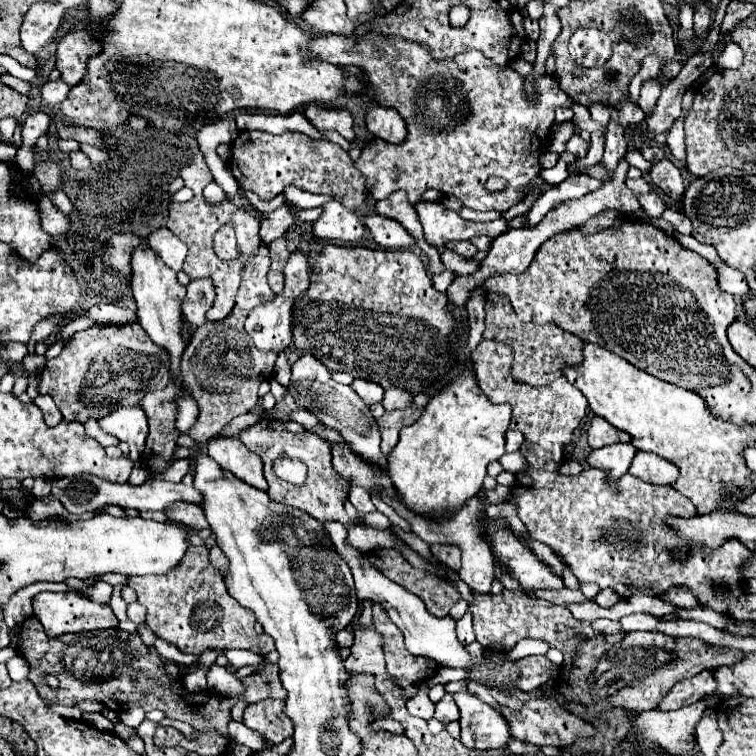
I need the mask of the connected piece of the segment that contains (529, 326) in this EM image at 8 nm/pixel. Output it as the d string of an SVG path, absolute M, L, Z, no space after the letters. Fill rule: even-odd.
M487 292L484 310L486 310L486 316L484 316L486 328L482 332L482 338L504 342L514 350L514 362L512 362L510 374L516 382L522 382L528 386L544 386L544 384L550 384L552 380L564 376L566 366L582 364L584 342L578 336L574 336L554 324L520 322L518 316L514 316L510 300L505 295Z

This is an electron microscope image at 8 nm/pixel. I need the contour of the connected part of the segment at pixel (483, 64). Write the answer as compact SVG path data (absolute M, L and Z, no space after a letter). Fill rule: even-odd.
M366 32L356 44L352 36L314 36L310 40L310 52L316 60L324 60L336 66L360 66L372 88L372 96L378 106L394 108L408 126L408 136L402 144L388 144L382 140L372 142L362 150L362 156L354 162L356 168L366 176L366 188L374 200L382 200L396 190L404 190L412 204L418 202L420 194L434 188L440 194L450 194L462 200L466 208L478 212L506 212L520 202L520 188L530 184L540 172L538 160L546 150L546 134L554 122L554 110L558 106L572 106L570 96L560 90L554 76L544 74L536 84L536 102L528 100L522 84L524 78L510 66L498 66L490 58L482 56L478 50L466 50L454 58L436 60L426 50L426 44L406 40L402 36L384 36L378 32ZM490 176L502 176L508 186L506 192L486 192L482 188L484 180Z

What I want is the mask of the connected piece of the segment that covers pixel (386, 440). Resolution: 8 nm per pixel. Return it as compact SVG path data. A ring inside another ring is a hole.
M410 404L408 408L384 412L382 418L376 418L380 436L382 436L380 450L382 450L384 456L388 456L394 450L394 446L398 444L398 432L400 432L400 428L414 424L414 420L418 420L418 416L420 416L420 408L416 408L414 404Z

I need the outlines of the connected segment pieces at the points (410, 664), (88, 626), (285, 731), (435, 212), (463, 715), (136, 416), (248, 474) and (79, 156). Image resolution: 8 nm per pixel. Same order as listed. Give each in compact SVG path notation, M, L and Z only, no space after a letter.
M380 604L372 608L374 626L382 632L386 640L386 670L394 678L420 682L431 676L438 668L437 663L426 657L412 656L405 648L404 637L398 626L390 620L386 610Z
M40 592L32 598L34 616L42 622L48 636L62 636L68 632L84 632L84 630L106 630L116 628L118 620L108 604L94 602L78 592Z
M260 700L248 704L244 724L266 736L272 746L280 744L294 731L292 721L284 714L284 702L280 700Z
M420 202L416 204L418 220L424 228L424 240L436 248L450 240L470 240L474 236L496 238L506 230L506 220L498 218L484 224L460 218L456 212L448 210L442 202Z
M460 690L452 696L460 708L460 728L464 746L474 750L508 746L508 742L512 740L510 726L498 710L484 704L470 690Z
M140 406L116 408L108 416L100 418L100 428L130 446L130 458L140 460L144 440L148 434L148 420Z
M212 438L208 442L208 456L226 472L232 472L236 478L246 484L268 490L268 484L262 476L262 460L254 456L238 438Z
M80 150L70 152L70 162L72 162L72 168L76 168L76 170L86 170L86 168L92 166L88 156L84 152L80 152Z

